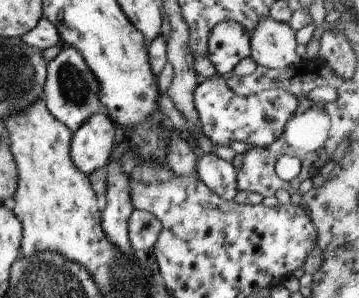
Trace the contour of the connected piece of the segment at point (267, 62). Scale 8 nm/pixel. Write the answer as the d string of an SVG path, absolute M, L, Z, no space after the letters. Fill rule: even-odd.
M265 16L250 36L250 56L265 69L292 70L303 61L295 51L297 45L296 32L289 23Z

